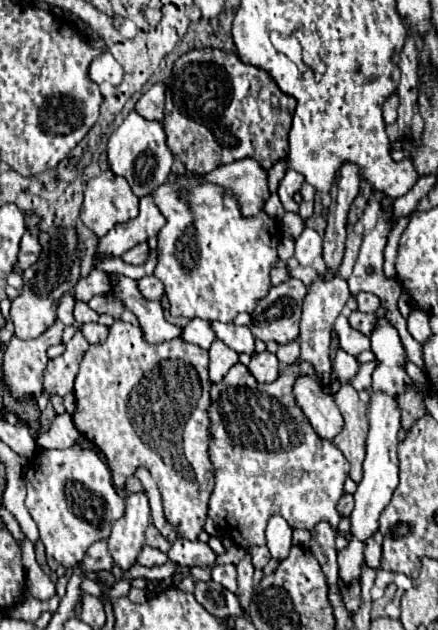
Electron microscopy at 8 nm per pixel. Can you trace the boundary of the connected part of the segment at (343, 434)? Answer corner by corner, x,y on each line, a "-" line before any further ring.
343,384
333,400
343,416
343,430
333,438
333,444
343,452
347,462
351,464
349,478
353,482
361,480
361,464
365,458
365,438
367,438
367,410
359,400
357,390
351,384

